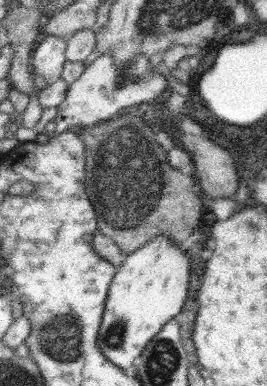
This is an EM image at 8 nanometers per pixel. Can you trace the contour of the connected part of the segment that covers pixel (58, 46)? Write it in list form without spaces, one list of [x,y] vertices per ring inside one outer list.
[[[42,35],[32,51],[31,66],[34,76],[41,76],[47,84],[54,84],[60,77],[67,61],[65,50],[66,38]]]

